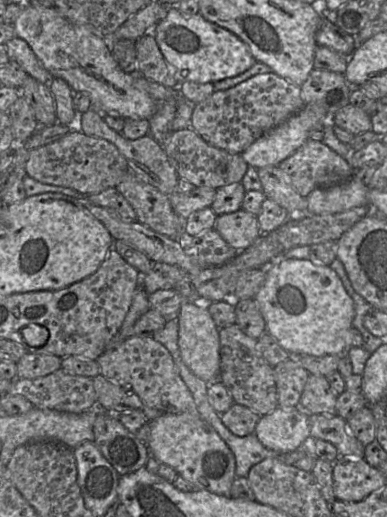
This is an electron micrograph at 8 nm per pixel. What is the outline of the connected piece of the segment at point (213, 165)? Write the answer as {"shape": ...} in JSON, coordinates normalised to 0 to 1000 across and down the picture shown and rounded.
{"shape":[[[494,248],[442,257],[432,265],[421,288],[460,342],[481,346],[506,362],[563,366],[602,354],[618,354],[643,323],[623,298],[592,296],[540,280]]]}

